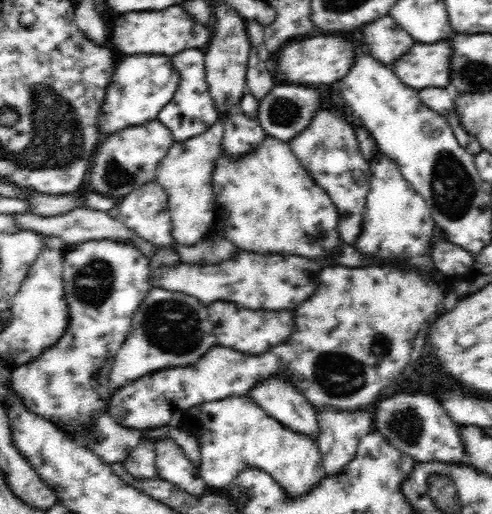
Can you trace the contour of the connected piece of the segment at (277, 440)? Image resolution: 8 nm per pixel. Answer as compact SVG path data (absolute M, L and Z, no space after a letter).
M250 395L246 396L234 396L224 399L219 399L218 401L213 402L204 402L198 404L196 406L192 406L187 408L184 411L184 417L182 419L184 427L191 431L192 435L196 437L196 439L200 442L200 451L201 451L201 464L199 465L199 472L201 478L205 481L208 489L211 491L225 491L232 483L232 480L245 469L256 468L260 469L264 472L268 472L276 482L278 482L278 486L286 492L286 496L288 498L299 498L300 496L306 495L310 493L313 489L319 486L320 480L326 477L323 461L320 455L319 447L314 440L310 440L306 435L299 435L299 433L295 433L294 431L288 430L284 425L282 425L278 420L270 417L264 409L262 409L252 398Z

